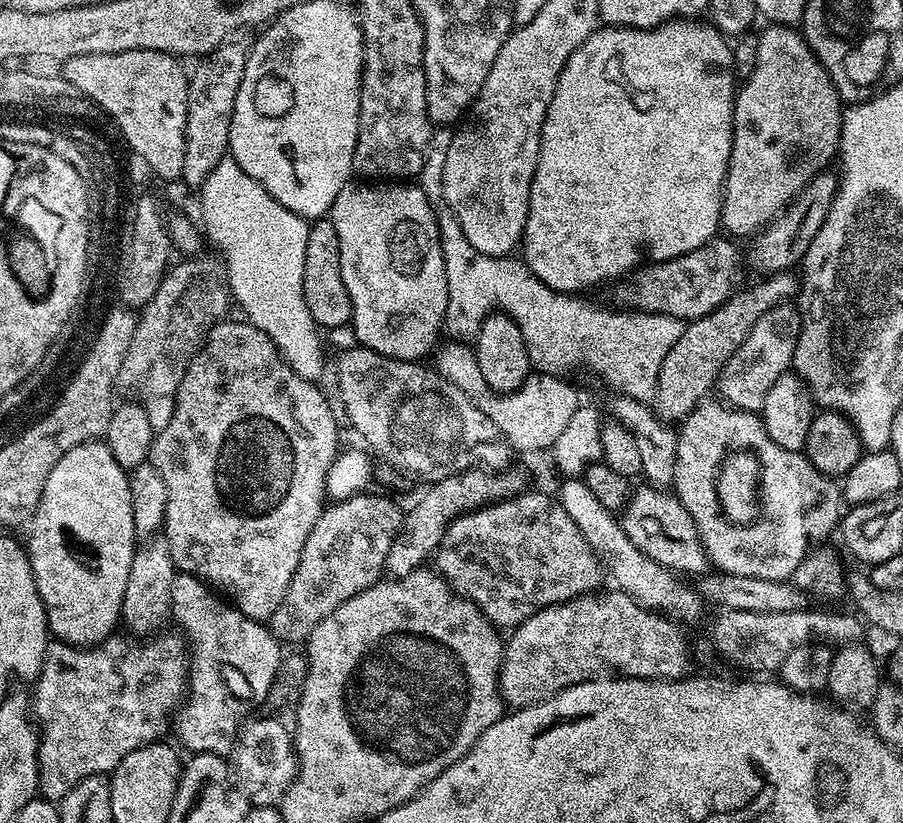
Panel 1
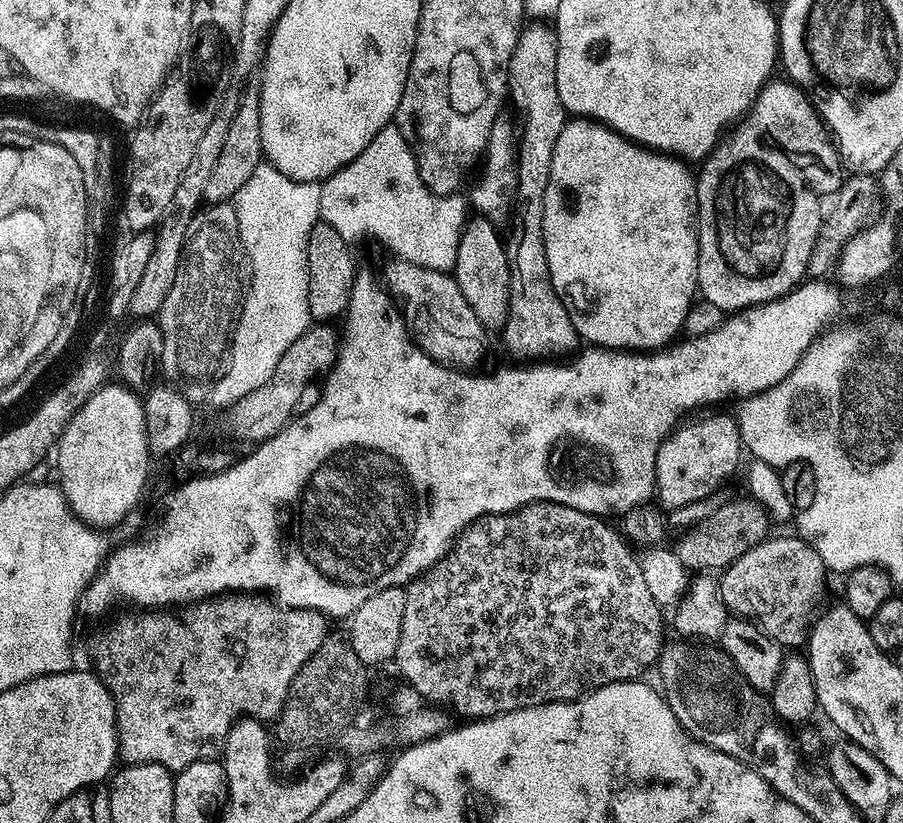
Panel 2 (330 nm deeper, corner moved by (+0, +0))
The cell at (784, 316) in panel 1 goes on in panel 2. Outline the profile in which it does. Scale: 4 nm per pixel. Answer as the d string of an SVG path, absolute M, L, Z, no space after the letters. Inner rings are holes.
M731 415L708 416L697 424L686 424L677 427L669 435L656 455L654 492L658 500L660 496L659 503L668 510L715 493L727 476L735 474L740 464L740 452L742 456L740 428Z

